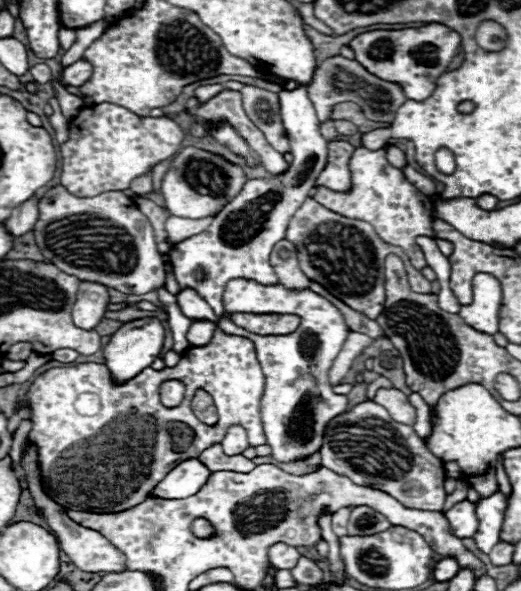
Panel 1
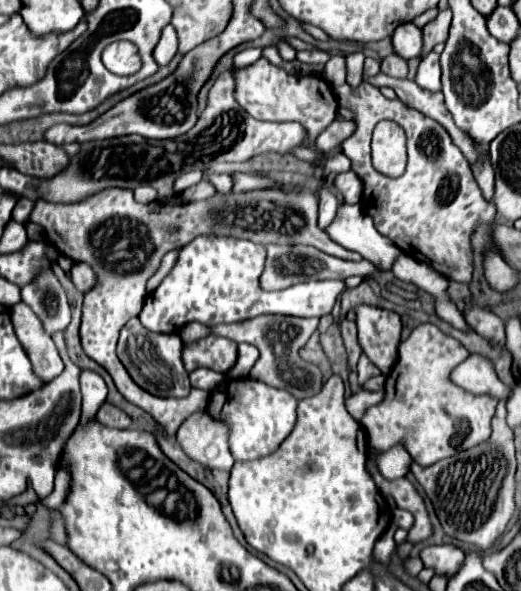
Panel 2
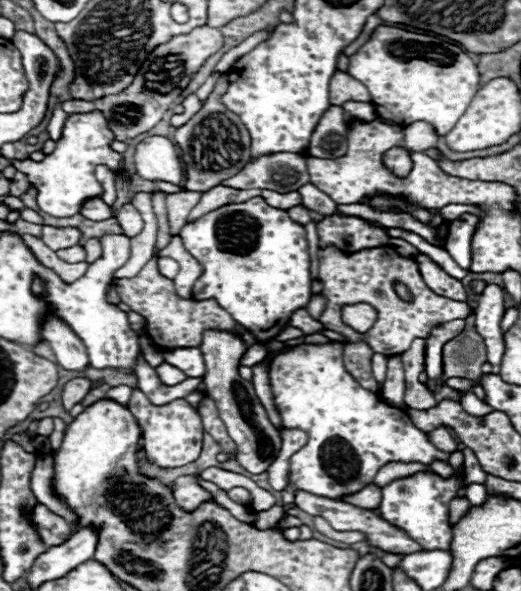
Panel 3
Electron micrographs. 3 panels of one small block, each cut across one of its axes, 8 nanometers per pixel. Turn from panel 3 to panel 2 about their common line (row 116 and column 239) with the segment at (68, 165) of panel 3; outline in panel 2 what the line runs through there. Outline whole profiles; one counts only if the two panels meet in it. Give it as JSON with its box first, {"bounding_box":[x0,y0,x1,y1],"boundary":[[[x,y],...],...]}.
{"bounding_box":[232,58,338,152],"boundary":[[[258,58],[254,64],[250,64],[246,68],[234,68],[232,74],[234,74],[234,82],[236,82],[234,96],[236,96],[238,104],[250,116],[254,116],[256,120],[302,124],[302,128],[306,130],[304,146],[320,152],[318,148],[314,148],[314,140],[326,126],[330,126],[336,120],[336,112],[338,112],[336,96],[334,96],[330,84],[326,84],[326,80],[322,80],[322,76],[314,76],[314,74],[294,76],[294,74],[288,74],[280,66],[274,66],[266,58]]]}

